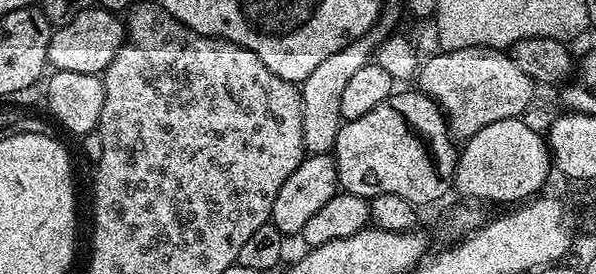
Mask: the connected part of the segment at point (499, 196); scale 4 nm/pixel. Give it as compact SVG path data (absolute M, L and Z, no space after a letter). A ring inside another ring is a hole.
M505 118L501 122L493 122L490 126L481 126L481 130L477 130L469 137L466 137L464 146L462 145L461 151L458 153L456 162L455 162L455 179L453 181L454 191L457 193L460 192L463 196L468 196L471 200L488 200L491 204L511 204L507 206L515 206L520 202L526 202L536 195L540 191L539 188L547 180L547 175L550 172L553 172L553 161L551 159L551 150L547 146L547 141L545 139L544 133L542 131L538 132L535 128L530 128L526 124L526 119L523 118Z

